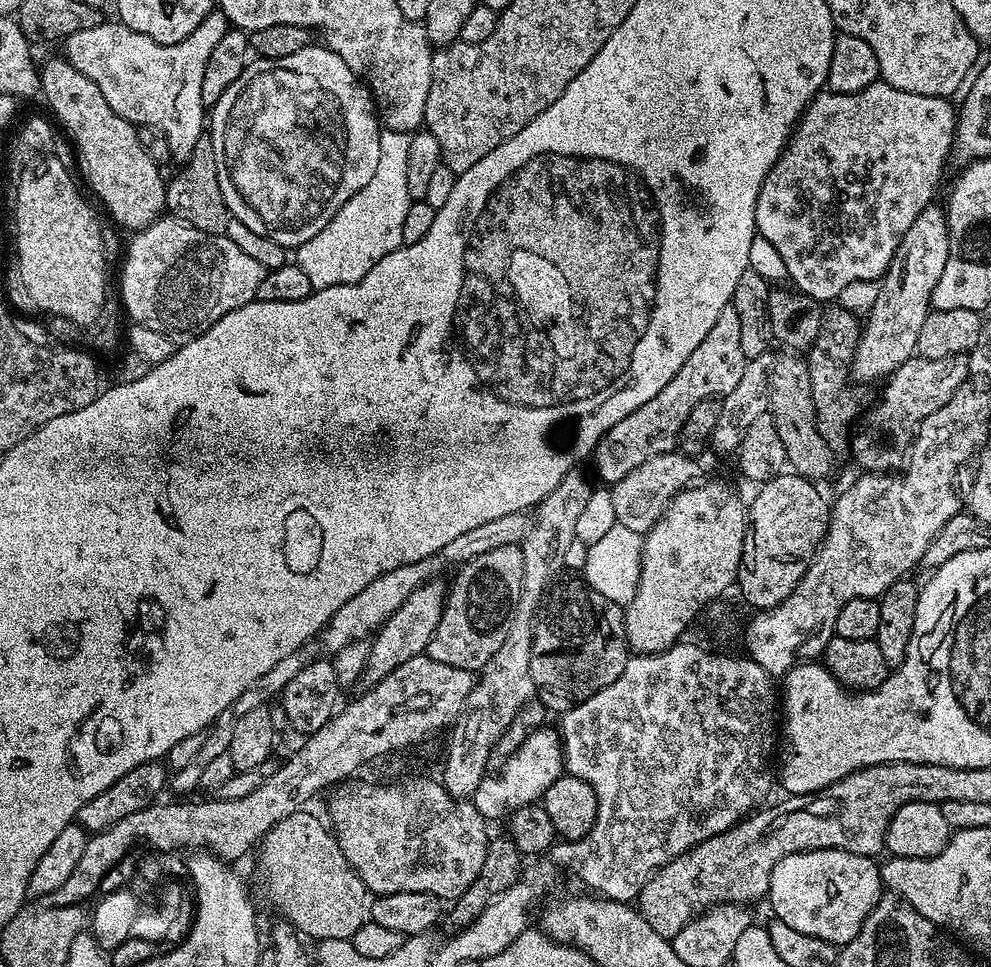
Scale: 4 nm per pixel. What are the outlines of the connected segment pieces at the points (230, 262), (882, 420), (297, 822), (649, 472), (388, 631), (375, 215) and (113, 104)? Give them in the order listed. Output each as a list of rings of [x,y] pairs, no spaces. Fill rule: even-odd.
[[[171,214],[161,215],[159,220],[139,229],[128,244],[128,253],[124,256],[124,265],[120,268],[120,293],[123,311],[127,319],[134,324],[150,326],[158,334],[166,334],[173,345],[179,346],[195,336],[200,336],[214,322],[226,318],[234,310],[246,306],[256,299],[258,286],[262,282],[266,269],[250,254],[243,252],[229,236],[211,236]]]
[[[917,354],[902,362],[902,366],[883,381],[880,401],[869,410],[868,416],[866,412],[859,417],[850,436],[850,456],[868,472],[899,469],[905,463],[920,423],[934,414],[938,406],[946,406],[956,391],[965,387],[969,376],[967,355],[926,358]]]
[[[301,810],[290,814],[289,818],[284,818],[281,822],[276,823],[270,831],[261,840],[256,855],[258,854],[258,864],[263,876],[270,880],[270,898],[279,915],[288,923],[293,924],[300,933],[301,937],[309,938],[313,936],[313,941],[319,942],[322,940],[329,940],[330,938],[338,938],[339,940],[351,940],[354,934],[358,934],[358,926],[369,923],[370,920],[370,898],[367,888],[361,880],[361,876],[350,866],[346,861],[346,856],[338,846],[337,838],[334,832],[314,814],[308,812],[310,810]]]
[[[677,450],[666,454],[658,454],[654,458],[642,462],[636,470],[630,470],[630,474],[626,474],[626,478],[622,478],[620,482],[611,485],[610,488],[614,498],[616,523],[641,534],[648,533],[660,521],[666,505],[683,488],[690,488],[701,479],[699,462],[699,459]]]
[[[437,578],[420,584],[418,590],[414,590],[414,594],[410,594],[410,598],[406,598],[406,602],[402,602],[402,606],[394,610],[394,614],[390,614],[385,624],[376,629],[370,640],[362,677],[365,685],[376,684],[386,678],[386,674],[398,670],[402,662],[410,662],[410,658],[418,658],[427,653],[430,638],[434,638],[434,630],[438,630],[438,618],[442,618],[444,609],[446,584],[442,581],[443,579]]]
[[[381,131],[378,142],[378,170],[374,170],[374,178],[350,198],[310,238],[310,242],[301,244],[295,249],[294,262],[310,278],[312,289],[357,284],[386,254],[404,244],[402,238],[402,221],[406,219],[406,210],[410,203],[406,186],[406,154],[410,150],[411,135],[407,132]]]
[[[214,10],[190,35],[182,38],[182,42],[159,44],[154,38],[146,38],[146,34],[138,34],[119,22],[101,22],[98,26],[90,26],[86,30],[78,30],[63,41],[63,55],[74,66],[74,70],[82,70],[98,90],[102,90],[102,98],[110,102],[110,110],[131,124],[143,126],[149,124],[164,135],[168,148],[183,162],[194,150],[194,142],[206,132],[206,105],[202,102],[202,74],[206,74],[206,62],[210,62],[210,54],[214,46],[218,46],[222,34],[228,32],[230,25],[223,12]]]

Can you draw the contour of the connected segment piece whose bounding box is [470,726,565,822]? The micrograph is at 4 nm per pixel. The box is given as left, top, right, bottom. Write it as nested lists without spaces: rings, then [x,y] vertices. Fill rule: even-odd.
[[[545,726],[536,729],[522,746],[510,757],[510,762],[498,770],[493,776],[485,775],[482,782],[478,782],[478,790],[470,797],[472,804],[482,814],[485,820],[495,822],[503,818],[511,817],[522,806],[537,803],[546,790],[565,771],[564,746],[560,742],[560,733],[555,727]]]

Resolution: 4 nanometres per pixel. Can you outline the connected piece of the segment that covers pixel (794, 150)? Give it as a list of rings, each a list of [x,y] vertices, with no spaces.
[[[877,82],[866,86],[866,90],[858,90],[854,94],[838,94],[837,92],[821,91],[820,95],[814,97],[805,112],[800,115],[800,121],[796,123],[792,136],[785,144],[778,162],[766,174],[766,182],[762,182],[762,190],[758,194],[758,202],[754,210],[756,219],[756,230],[759,236],[766,238],[774,250],[786,262],[788,280],[794,285],[797,293],[804,293],[810,299],[819,302],[825,300],[835,301],[842,288],[850,282],[859,280],[880,280],[885,270],[890,266],[894,254],[900,245],[902,235],[902,220],[915,218],[921,210],[921,205],[916,204],[916,196],[924,192],[924,164],[940,164],[949,159],[952,151],[952,139],[956,133],[957,109],[951,99],[942,96],[927,96],[926,94],[910,94],[906,90],[898,90],[894,86],[883,82]]]

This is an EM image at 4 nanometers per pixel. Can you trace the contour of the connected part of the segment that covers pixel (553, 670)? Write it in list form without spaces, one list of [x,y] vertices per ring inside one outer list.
[[[560,578],[549,587],[540,601],[538,619],[532,626],[532,649],[530,650],[530,678],[537,689],[549,688],[552,692],[565,692],[572,698],[592,696],[598,690],[610,686],[626,666],[630,649],[624,629],[624,608],[591,588],[583,578],[564,580]]]

